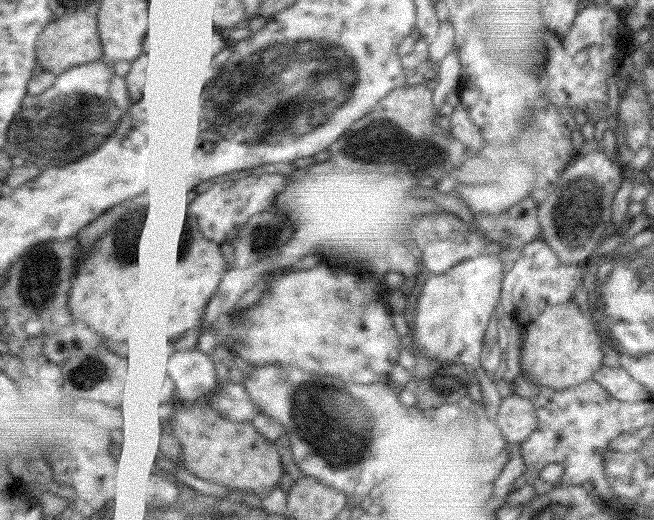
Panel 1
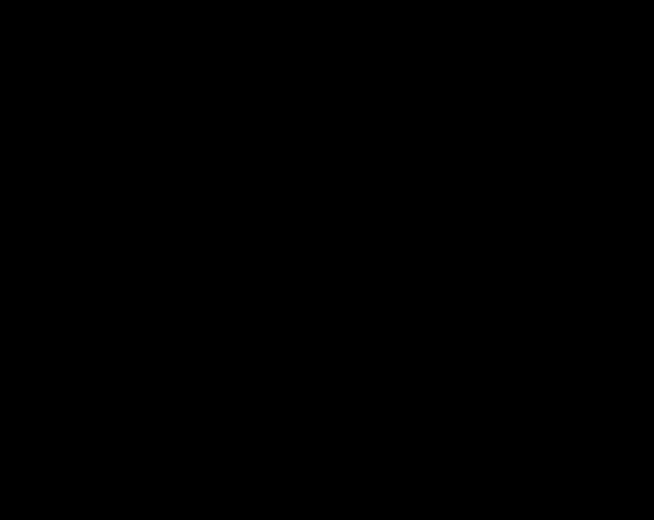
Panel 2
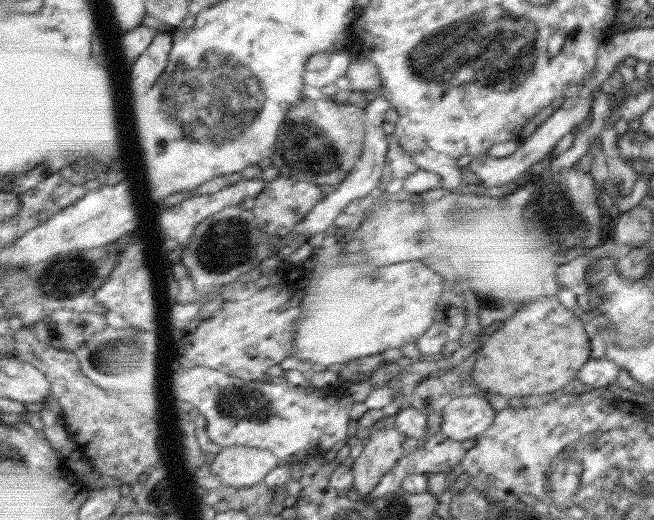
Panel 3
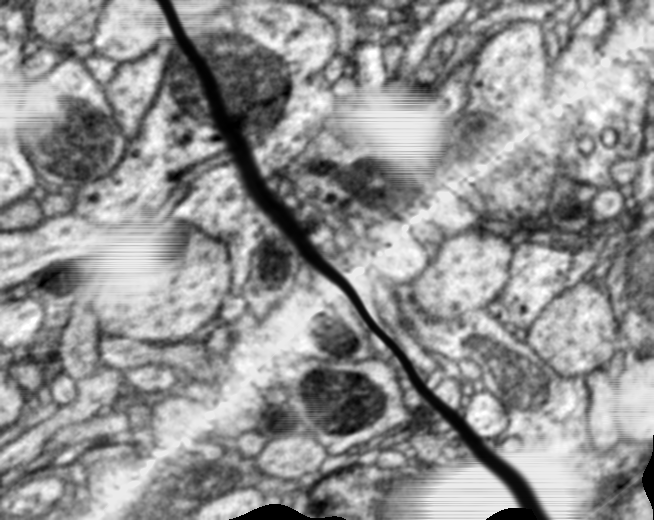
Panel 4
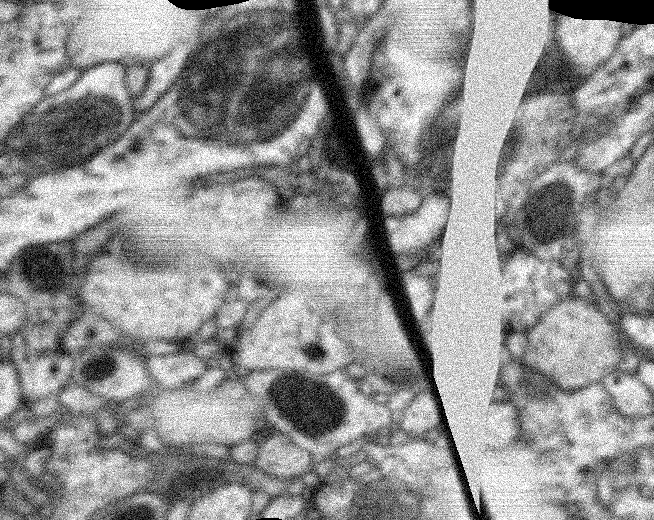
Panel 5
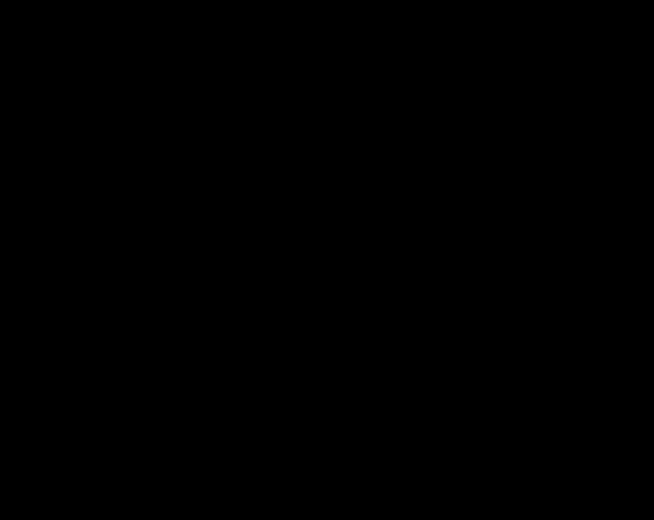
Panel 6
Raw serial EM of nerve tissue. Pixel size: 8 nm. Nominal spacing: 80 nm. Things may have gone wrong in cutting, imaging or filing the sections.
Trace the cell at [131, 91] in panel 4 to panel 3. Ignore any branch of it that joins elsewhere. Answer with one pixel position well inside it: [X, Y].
[147, 71]

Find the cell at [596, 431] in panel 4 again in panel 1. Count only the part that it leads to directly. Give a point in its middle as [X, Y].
[617, 382]

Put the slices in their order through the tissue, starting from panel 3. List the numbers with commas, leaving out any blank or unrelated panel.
3, 1, 5, 4

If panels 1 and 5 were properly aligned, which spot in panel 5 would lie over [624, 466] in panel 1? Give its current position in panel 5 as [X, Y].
[612, 488]

